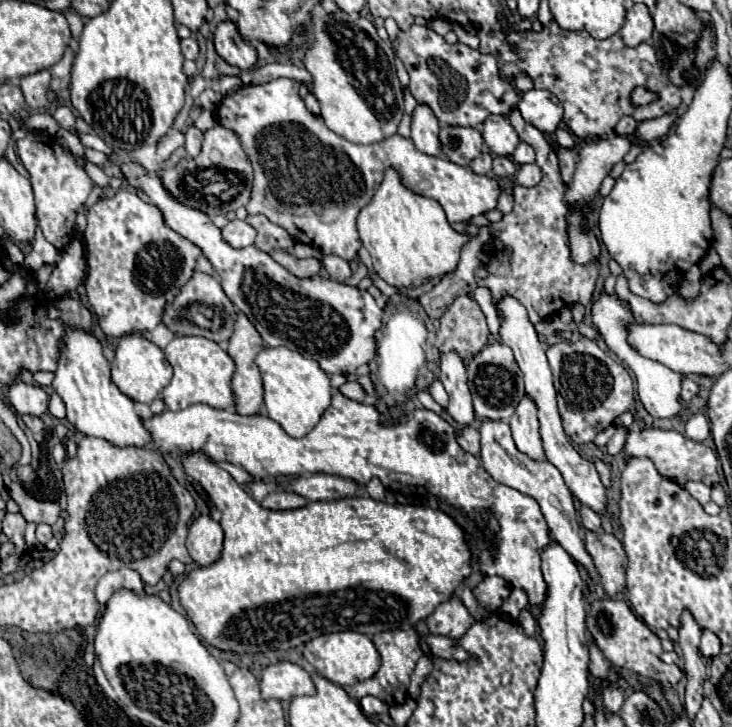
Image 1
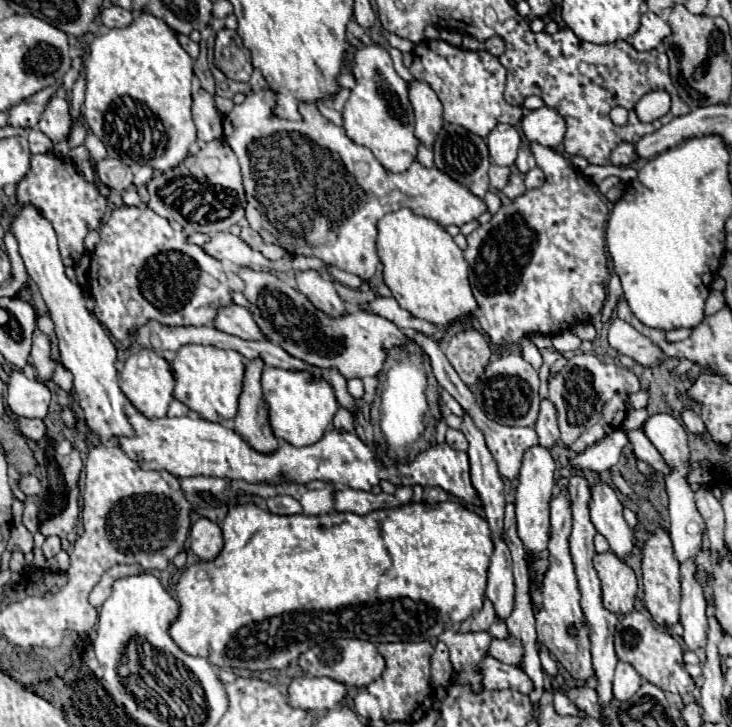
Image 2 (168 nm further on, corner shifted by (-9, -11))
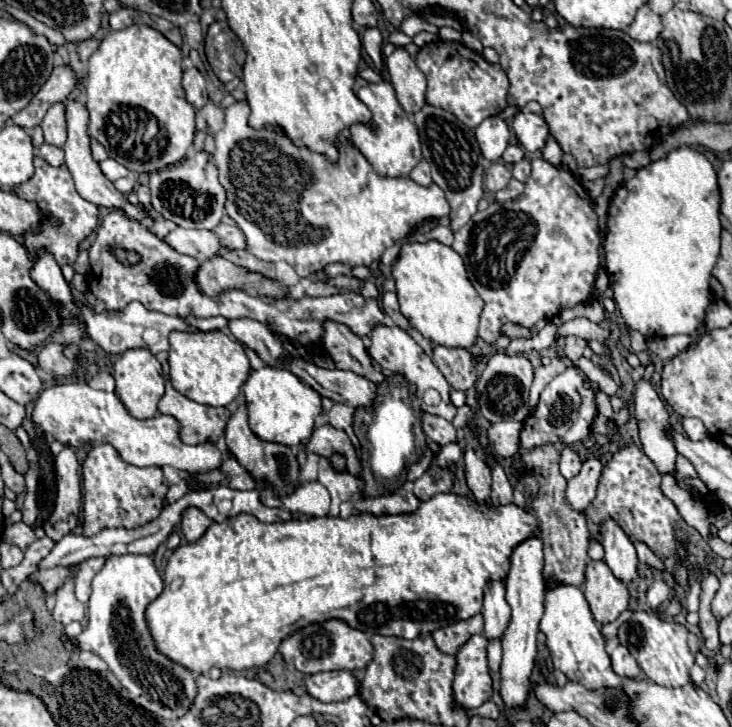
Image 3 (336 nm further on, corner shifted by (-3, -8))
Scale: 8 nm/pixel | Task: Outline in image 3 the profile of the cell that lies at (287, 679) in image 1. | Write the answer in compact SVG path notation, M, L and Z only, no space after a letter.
M328 671L314 673L302 681L308 695L318 701L346 701L358 693L358 679L350 671Z

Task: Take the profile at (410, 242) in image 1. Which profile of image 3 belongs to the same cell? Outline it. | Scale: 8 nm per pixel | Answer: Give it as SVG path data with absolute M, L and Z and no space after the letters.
M438 241L406 243L392 269L400 311L408 323L434 345L470 349L478 339L478 319L484 301L472 287L462 257Z

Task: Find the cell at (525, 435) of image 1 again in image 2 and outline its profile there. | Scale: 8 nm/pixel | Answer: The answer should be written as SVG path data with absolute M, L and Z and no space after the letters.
M536 444L530 446L524 452L524 460L522 460L522 470L518 476L518 488L516 488L516 520L518 520L518 536L524 542L526 552L534 552L536 554L536 562L534 568L538 572L538 578L542 576L542 572L548 566L548 552L546 552L546 544L548 544L548 504L552 498L552 490L554 490L554 472L556 472L556 462L550 454L548 448Z

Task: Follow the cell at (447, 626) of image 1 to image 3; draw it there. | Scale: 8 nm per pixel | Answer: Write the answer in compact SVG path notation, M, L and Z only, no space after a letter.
M474 635L456 653L456 679L454 697L464 709L476 709L484 701L492 699L492 677L488 673L486 661L488 639L484 635Z

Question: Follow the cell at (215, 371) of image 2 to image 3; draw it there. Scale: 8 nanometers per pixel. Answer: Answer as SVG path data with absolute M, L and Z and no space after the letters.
M172 331L170 333L170 379L172 385L188 399L212 407L230 405L250 373L250 361L246 349L224 331Z

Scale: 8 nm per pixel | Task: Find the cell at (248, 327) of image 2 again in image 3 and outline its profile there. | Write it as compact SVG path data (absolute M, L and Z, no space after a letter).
M234 319L230 321L230 333L246 349L254 351L266 365L284 363L284 345L278 335L270 333L260 321L254 319Z

